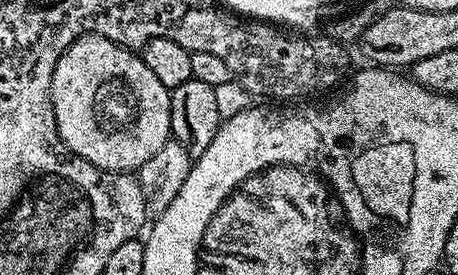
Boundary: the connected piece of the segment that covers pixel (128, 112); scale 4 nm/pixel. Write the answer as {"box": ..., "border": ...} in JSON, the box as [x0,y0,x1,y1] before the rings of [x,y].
{"box":[51,33,171,172],"border":[[[94,33],[85,34],[77,41],[73,41],[73,45],[69,45],[69,49],[65,49],[63,56],[56,61],[51,78],[51,100],[53,101],[55,124],[67,148],[103,171],[138,172],[139,167],[145,165],[145,161],[149,161],[149,157],[153,157],[153,153],[157,153],[157,149],[161,149],[161,145],[165,145],[171,139],[171,91],[169,88],[161,85],[161,81],[157,81],[155,74],[149,70],[149,65],[145,65],[142,54]]]}

